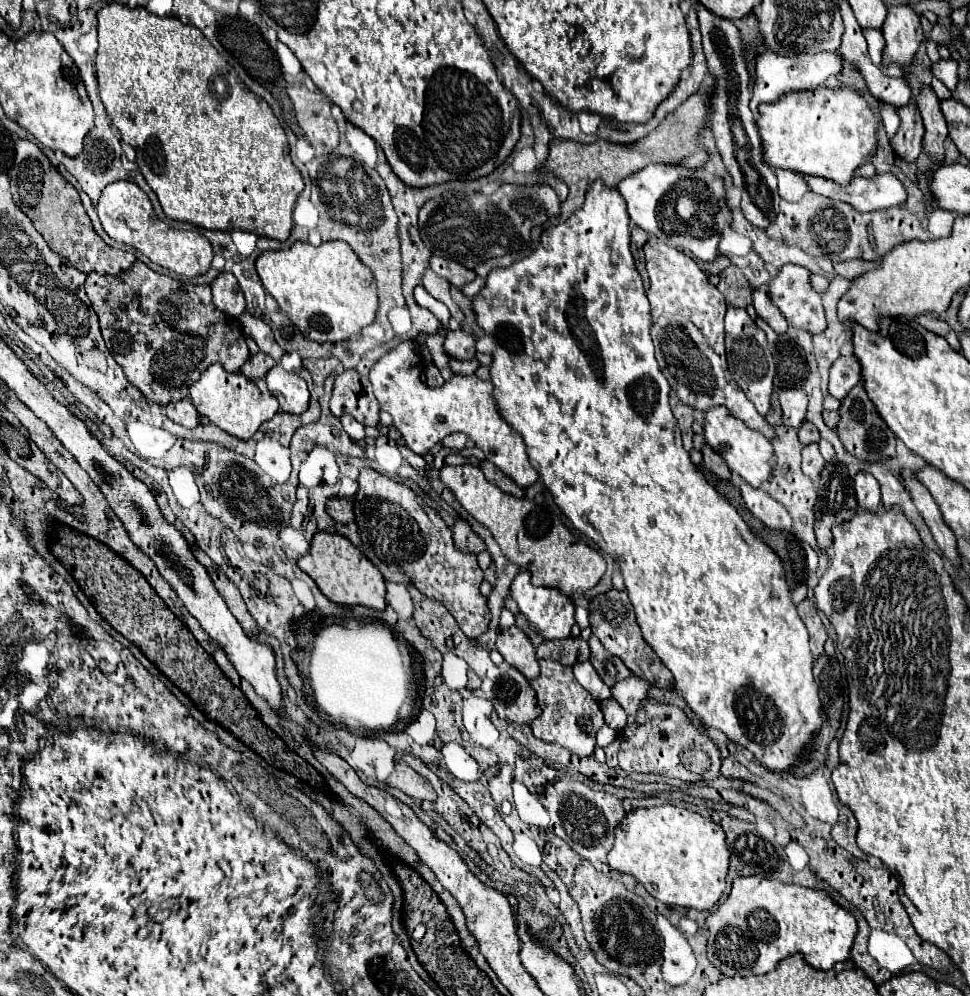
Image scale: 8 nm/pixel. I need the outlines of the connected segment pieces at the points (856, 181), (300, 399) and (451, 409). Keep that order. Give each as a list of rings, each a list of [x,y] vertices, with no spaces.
[[[877,174],[873,180],[855,176],[847,186],[839,186],[827,178],[817,176],[805,176],[805,182],[811,192],[847,202],[859,212],[901,206],[907,198],[903,184],[893,174]]]
[[[279,364],[265,376],[271,394],[279,400],[281,408],[289,414],[303,414],[309,406],[307,382],[297,372],[287,372]]]
[[[403,340],[393,346],[389,354],[381,356],[369,374],[381,410],[393,416],[393,424],[407,440],[407,446],[415,454],[423,456],[445,436],[453,432],[465,432],[475,442],[475,446],[485,452],[489,462],[497,464],[523,488],[529,488],[539,478],[539,472],[531,468],[529,456],[525,452],[525,442],[521,440],[519,432],[515,432],[503,420],[503,416],[499,416],[493,384],[489,380],[481,380],[475,374],[455,374],[441,388],[431,388],[421,382],[421,363],[422,357],[415,350],[413,340]]]

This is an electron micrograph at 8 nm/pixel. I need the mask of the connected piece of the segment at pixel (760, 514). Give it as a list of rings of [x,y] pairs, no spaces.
[[[743,482],[741,494],[743,494],[743,502],[745,502],[747,510],[753,516],[757,516],[765,526],[769,526],[773,530],[791,530],[789,512],[777,500],[773,500],[767,492],[763,492],[759,488],[751,488],[749,484]]]

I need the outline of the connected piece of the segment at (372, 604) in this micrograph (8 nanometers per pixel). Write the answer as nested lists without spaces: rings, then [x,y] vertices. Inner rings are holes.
[[[319,532],[311,540],[311,548],[305,556],[297,560],[299,568],[307,572],[319,590],[335,604],[339,606],[351,606],[361,604],[373,610],[385,610],[385,582],[377,566],[373,566],[371,560],[365,558],[361,550],[357,550],[345,536],[331,534],[331,532]]]

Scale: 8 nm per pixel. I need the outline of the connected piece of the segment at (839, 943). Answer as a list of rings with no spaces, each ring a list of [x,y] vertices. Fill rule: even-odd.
[[[745,876],[735,878],[733,888],[727,900],[707,918],[709,942],[707,942],[707,956],[709,960],[721,968],[723,976],[753,976],[753,974],[767,974],[775,970],[775,966],[793,954],[805,954],[805,960],[813,964],[817,970],[829,970],[837,962],[849,958],[855,934],[857,934],[857,920],[851,912],[841,908],[825,890],[813,890],[797,884],[785,884],[775,878],[763,876]]]

